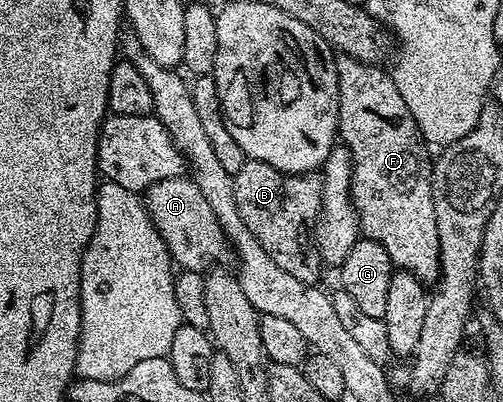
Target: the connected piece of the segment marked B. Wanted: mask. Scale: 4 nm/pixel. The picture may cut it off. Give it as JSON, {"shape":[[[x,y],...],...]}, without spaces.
{"shape":[[[247,160],[243,164],[243,168],[239,168],[239,172],[233,175],[233,187],[235,188],[235,204],[239,204],[239,216],[243,216],[243,224],[247,224],[247,228],[251,228],[251,232],[255,236],[255,240],[259,240],[263,252],[267,252],[267,256],[271,256],[271,260],[275,260],[275,264],[279,264],[279,268],[283,268],[283,272],[291,272],[298,276],[304,275],[306,273],[304,271],[305,238],[307,242],[311,234],[311,227],[321,213],[320,177],[284,174],[271,168],[271,164]]]}

